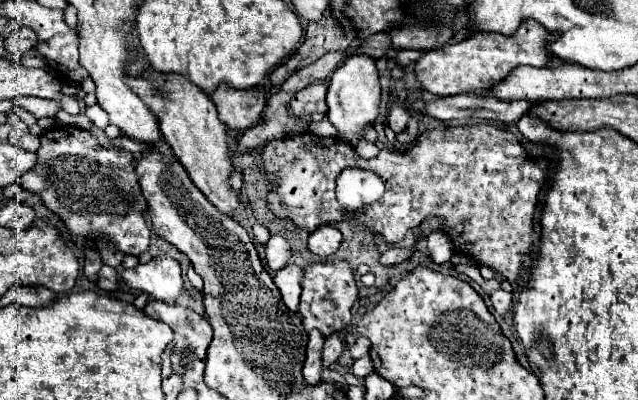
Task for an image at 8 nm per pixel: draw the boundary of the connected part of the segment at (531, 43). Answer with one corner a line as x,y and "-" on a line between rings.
524,21
522,27
512,37
504,37
500,33
482,33
476,31
468,39
448,45
444,49
434,49
424,53
416,61
416,79
418,83
438,97
458,95
458,93
474,93
488,91
494,83
500,83
510,71
520,65
546,67
550,59
550,51
546,45
556,41
554,33
546,33
546,29
536,21

